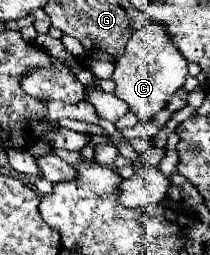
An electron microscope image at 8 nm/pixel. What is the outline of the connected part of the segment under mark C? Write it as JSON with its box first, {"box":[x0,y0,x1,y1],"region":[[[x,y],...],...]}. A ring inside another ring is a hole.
{"box":[112,21,188,121],"region":[[[154,21],[144,29],[132,33],[124,55],[120,57],[120,61],[116,61],[112,75],[112,81],[116,83],[114,95],[128,103],[138,121],[148,121],[168,105],[170,97],[184,85],[186,75],[188,61],[184,61],[182,53],[176,49],[176,45],[172,45],[172,39],[168,37],[168,33],[164,33],[164,27]]]}

